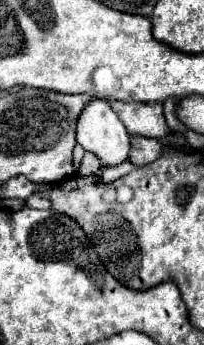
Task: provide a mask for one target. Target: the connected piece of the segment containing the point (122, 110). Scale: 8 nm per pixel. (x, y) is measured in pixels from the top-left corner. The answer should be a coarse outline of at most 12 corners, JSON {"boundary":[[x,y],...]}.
{"boundary":[[113,101],[129,135],[163,137],[163,105]]}

